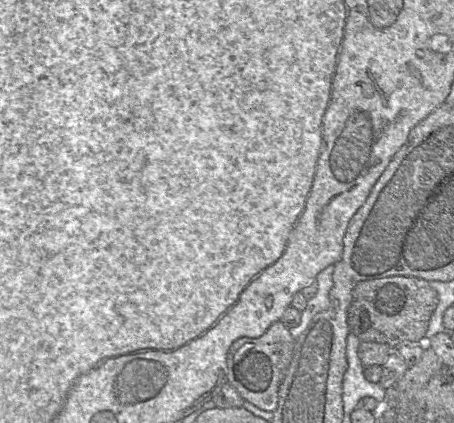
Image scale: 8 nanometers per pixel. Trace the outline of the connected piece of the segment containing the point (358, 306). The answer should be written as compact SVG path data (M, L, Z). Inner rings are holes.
M405 276L366 280L359 282L353 290L347 322L350 332L363 342L382 343L391 348L424 343L437 304L438 294L426 280Z

